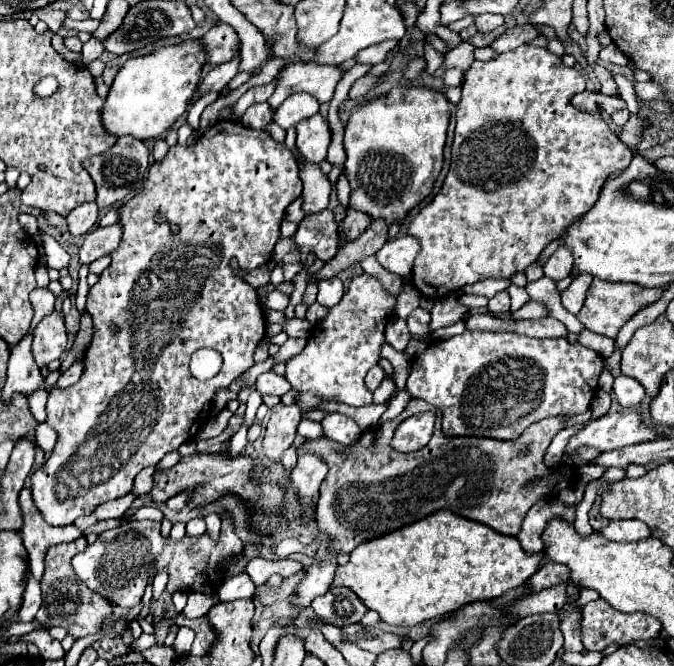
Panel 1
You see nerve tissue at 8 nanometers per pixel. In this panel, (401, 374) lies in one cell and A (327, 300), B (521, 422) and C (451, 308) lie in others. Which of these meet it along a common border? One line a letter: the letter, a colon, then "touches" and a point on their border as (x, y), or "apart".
A: apart
B: touches (408, 372)
C: apart

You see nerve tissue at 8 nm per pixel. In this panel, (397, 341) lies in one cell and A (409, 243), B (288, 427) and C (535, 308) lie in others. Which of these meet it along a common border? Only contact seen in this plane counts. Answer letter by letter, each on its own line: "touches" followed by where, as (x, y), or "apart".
A: apart
B: apart
C: apart

